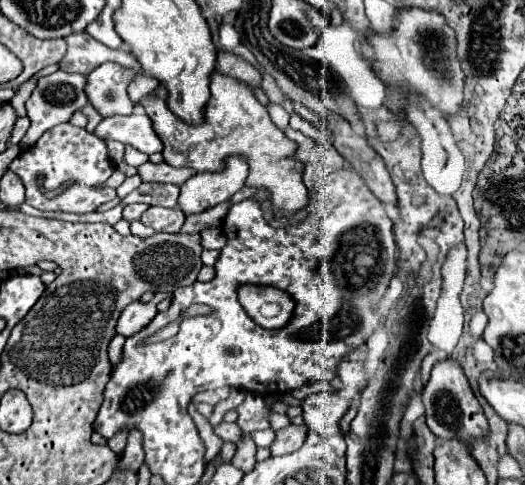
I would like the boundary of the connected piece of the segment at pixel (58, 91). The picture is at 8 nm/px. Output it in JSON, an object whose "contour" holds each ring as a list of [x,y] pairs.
{"contour":[[[57,70],[57,72],[49,74],[49,76],[39,78],[37,88],[33,90],[31,98],[25,102],[27,114],[31,118],[31,125],[20,144],[33,146],[35,140],[39,140],[39,136],[45,130],[67,122],[73,112],[83,110],[87,106],[87,102],[89,102],[87,94],[85,94],[85,84],[87,84],[87,76],[83,76],[83,74],[69,74],[69,72],[63,72],[63,70]]]}

